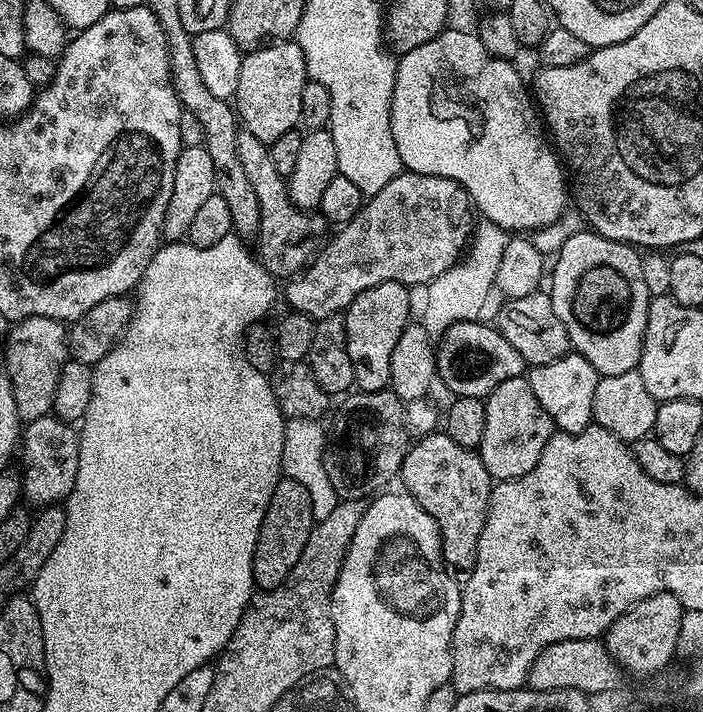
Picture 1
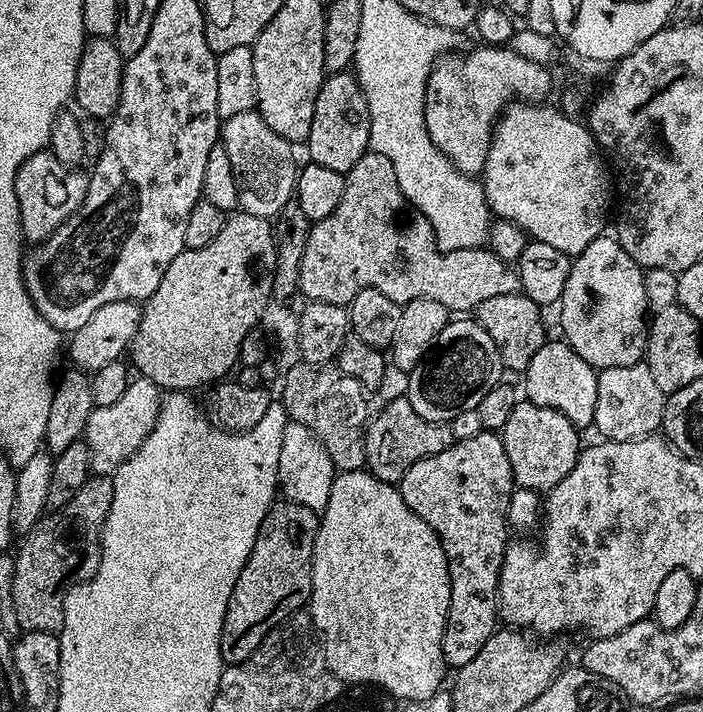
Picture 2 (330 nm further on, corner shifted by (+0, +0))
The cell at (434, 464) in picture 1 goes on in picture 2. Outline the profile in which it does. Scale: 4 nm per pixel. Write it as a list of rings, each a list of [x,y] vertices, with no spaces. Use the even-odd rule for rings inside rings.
[[[483,430],[476,437],[456,440],[442,454],[430,454],[422,462],[414,462],[398,485],[402,498],[422,522],[434,530],[442,542],[450,574],[450,606],[446,614],[446,626],[442,634],[442,654],[449,669],[458,670],[478,655],[478,650],[498,628],[498,586],[504,552],[510,543],[508,507],[514,489],[510,458],[506,458],[503,435],[492,430]]]

